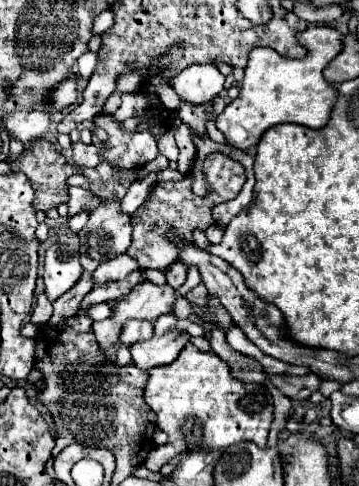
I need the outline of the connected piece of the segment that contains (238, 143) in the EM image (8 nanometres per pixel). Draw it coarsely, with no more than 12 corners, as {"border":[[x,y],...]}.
{"border":[[299,32],[305,58],[251,50],[217,118],[249,150],[283,122],[319,130],[339,92],[325,80],[343,34]]}

